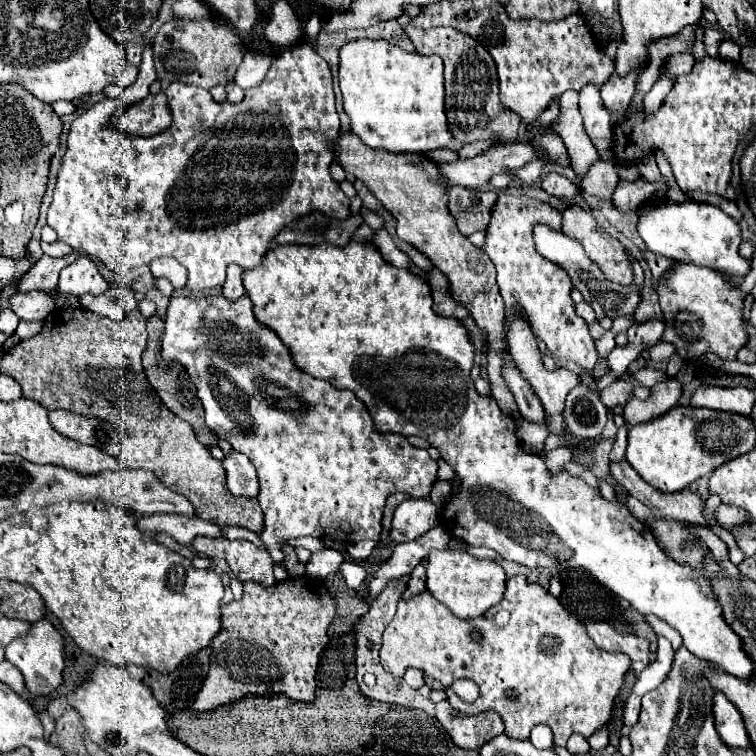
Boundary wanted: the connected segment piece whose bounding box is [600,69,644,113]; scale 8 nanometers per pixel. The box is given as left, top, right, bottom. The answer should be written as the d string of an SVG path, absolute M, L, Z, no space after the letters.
M640 69L640 73L628 73L628 77L620 77L618 73L614 73L604 87L600 87L602 93L602 101L608 107L610 113L626 113L630 107L630 101L634 97L634 89L636 89L636 79L644 73L644 69Z

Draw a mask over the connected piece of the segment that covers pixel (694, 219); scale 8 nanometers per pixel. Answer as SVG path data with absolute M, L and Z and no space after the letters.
M666 199L664 203L652 201L654 207L638 211L638 235L652 253L670 257L680 263L696 263L710 267L726 277L746 277L750 273L750 261L738 253L742 241L738 223L728 217L720 207L710 203L674 203Z

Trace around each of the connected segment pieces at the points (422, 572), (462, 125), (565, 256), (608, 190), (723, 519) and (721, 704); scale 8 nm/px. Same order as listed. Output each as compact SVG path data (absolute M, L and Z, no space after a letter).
M418 565L412 573L410 573L410 581L406 583L406 591L402 593L402 599L410 599L412 595L418 595L426 589L426 569L424 565Z
M412 25L404 27L406 35L412 39L412 43L416 45L416 51L422 55L440 55L444 59L444 75L446 75L446 115L448 115L448 125L452 135L462 141L462 143L472 143L472 141L484 141L490 137L504 137L506 141L516 141L518 137L518 129L520 129L520 117L516 117L516 113L512 113L510 109L504 109L504 105L498 99L498 75L496 75L496 65L494 59L490 57L490 53L476 43L472 37L452 29L452 27L436 27L436 29L414 29Z
M534 225L534 237L536 237L536 249L542 257L562 265L568 275L572 277L572 283L574 287L584 295L584 299L592 305L594 313L598 319L602 319L604 315L606 317L620 317L620 315L632 315L636 311L636 307L642 303L642 287L644 287L644 271L642 267L638 265L638 261L632 257L634 261L634 283L632 285L616 285L616 283L610 283L608 279L604 279L602 271L584 255L584 249L578 241L566 237L564 233L560 231L552 231L550 227L546 225Z
M597 161L594 167L590 167L588 175L582 181L582 187L588 195L610 199L620 177L616 177L616 167L612 161Z
M720 505L716 517L718 517L718 521L722 523L724 529L736 529L740 523L746 521L746 519L744 519L744 517L746 517L744 511L740 511L740 509L736 509L736 507L726 507L726 505Z
M720 693L714 695L714 723L716 731L722 737L722 741L736 749L752 749L748 731L744 729L744 719L740 717L740 711Z

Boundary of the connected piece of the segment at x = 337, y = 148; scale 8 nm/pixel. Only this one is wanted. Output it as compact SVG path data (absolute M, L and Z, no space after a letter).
M350 131L338 135L338 139L334 141L334 155L336 155L336 161L342 165L342 169L346 173L354 175L356 179L360 179L372 191L372 195L396 217L398 237L406 243L412 243L416 249L426 253L436 263L436 267L450 279L452 297L456 301L460 301L464 307L468 307L474 321L484 331L488 331L488 343L490 343L490 349L488 349L488 379L492 383L492 397L496 399L498 407L504 413L516 415L518 413L516 399L512 397L512 393L510 393L510 389L504 383L502 373L500 373L500 369L502 369L502 349L504 349L504 301L502 301L500 291L498 291L496 269L494 269L490 257L482 249L474 247L468 241L468 237L460 235L460 231L456 229L456 221L452 221L452 215L448 213L448 181L444 181L444 177L440 177L438 163L434 163L430 157L420 155L420 153L390 153L390 151L384 151L384 149L370 149Z

